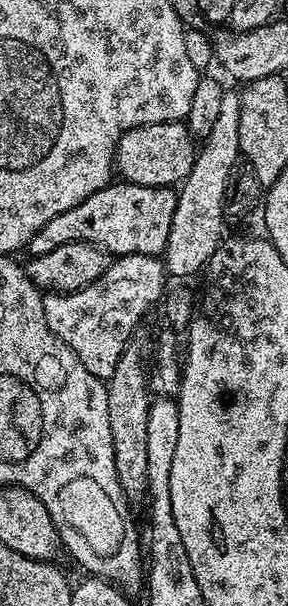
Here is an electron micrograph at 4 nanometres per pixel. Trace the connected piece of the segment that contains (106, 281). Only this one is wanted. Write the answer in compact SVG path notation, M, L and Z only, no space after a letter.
M123 254L111 261L110 267L104 272L104 276L100 276L100 280L71 294L47 293L42 300L44 320L48 320L48 328L52 328L52 332L56 332L56 336L60 336L60 340L64 340L64 344L68 344L68 348L72 348L72 352L80 356L80 364L84 364L84 368L88 368L92 376L107 380L115 371L117 361L126 346L134 338L138 321L154 305L158 306L163 301L168 290L166 281L168 275L161 257L152 254Z

